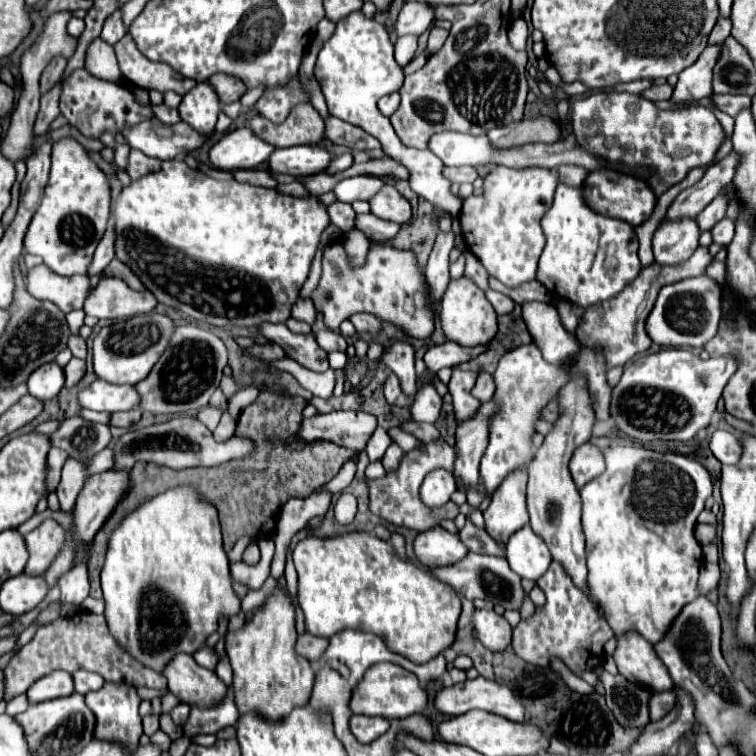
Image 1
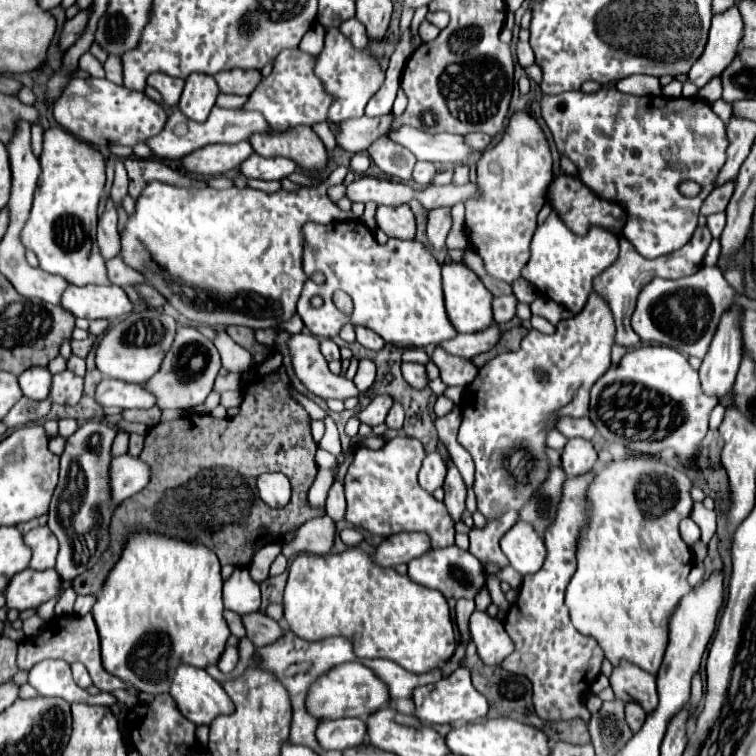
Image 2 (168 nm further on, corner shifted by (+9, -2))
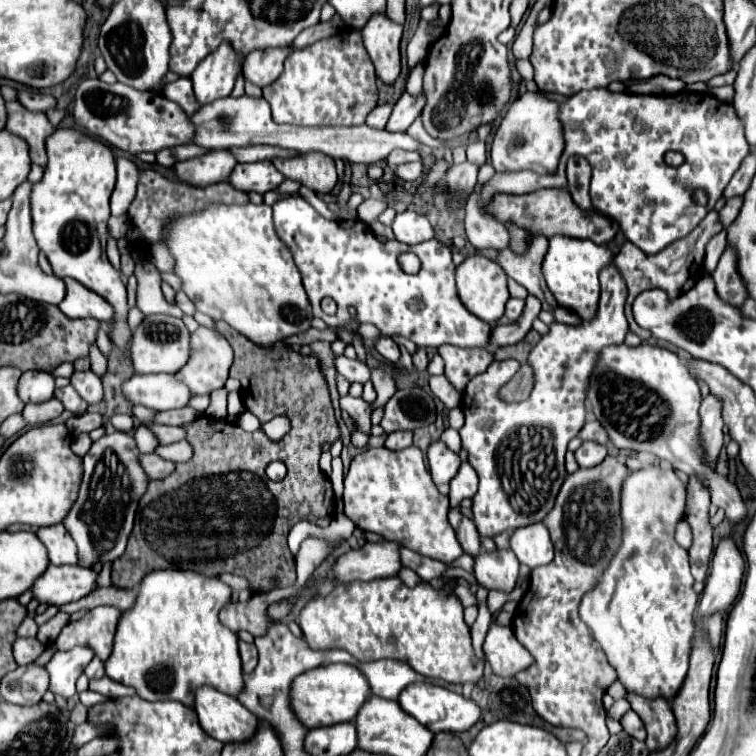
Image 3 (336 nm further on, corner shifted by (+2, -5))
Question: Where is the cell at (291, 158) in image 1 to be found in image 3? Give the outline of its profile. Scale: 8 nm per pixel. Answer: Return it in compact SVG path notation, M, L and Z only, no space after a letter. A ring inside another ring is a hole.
M257 161L257 163L239 163L233 169L229 183L241 191L265 193L277 189L283 183L283 179L285 175L279 173L271 161Z

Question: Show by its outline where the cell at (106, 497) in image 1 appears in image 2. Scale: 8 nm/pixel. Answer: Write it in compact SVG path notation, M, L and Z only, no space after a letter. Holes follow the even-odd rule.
M124 454L112 460L110 472L110 486L114 502L124 502L126 498L140 492L150 482L150 466L136 456Z

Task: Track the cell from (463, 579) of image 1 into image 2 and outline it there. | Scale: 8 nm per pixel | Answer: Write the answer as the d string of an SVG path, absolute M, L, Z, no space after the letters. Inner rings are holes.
M458 546L428 550L428 554L424 554L424 558L416 558L414 562L408 562L408 576L418 584L440 590L446 596L446 600L450 600L450 598L454 598L454 600L474 598L476 592L486 582L484 574L482 574L482 564L470 552L460 550Z

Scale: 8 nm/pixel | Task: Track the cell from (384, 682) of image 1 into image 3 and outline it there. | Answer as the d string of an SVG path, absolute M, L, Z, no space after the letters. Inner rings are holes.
M347 663L311 669L309 673L303 673L301 677L297 677L297 681L293 681L293 709L297 709L297 717L301 717L301 723L309 729L353 721L369 697L371 687L365 675L355 665Z

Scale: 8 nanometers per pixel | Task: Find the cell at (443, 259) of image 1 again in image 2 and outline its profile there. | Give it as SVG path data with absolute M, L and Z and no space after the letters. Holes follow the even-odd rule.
M434 208L428 212L428 242L434 250L444 248L446 234L450 232L452 226L452 216L450 208Z

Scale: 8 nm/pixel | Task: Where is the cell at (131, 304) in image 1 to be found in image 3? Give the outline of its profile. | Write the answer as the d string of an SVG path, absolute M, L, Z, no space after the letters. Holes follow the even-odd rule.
M65 277L63 279L67 285L67 295L65 299L59 303L59 309L71 317L71 319L83 319L83 317L93 317L99 323L111 321L113 319L113 305L103 299L101 295L97 295L95 291L83 287L79 281Z

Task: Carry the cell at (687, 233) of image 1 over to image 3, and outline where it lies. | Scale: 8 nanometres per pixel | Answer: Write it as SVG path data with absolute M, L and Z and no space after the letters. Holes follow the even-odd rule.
M591 89L589 93L577 93L577 97L569 97L559 105L559 121L563 125L565 151L559 161L559 169L553 177L537 175L529 171L521 173L495 173L481 191L481 199L489 201L497 193L505 195L523 195L533 193L543 187L567 187L565 163L573 155L581 155L589 161L593 169L591 177L591 201L593 209L605 213L619 221L625 237L637 245L647 255L655 255L665 249L675 239L689 235L701 219L715 207L721 197L727 181L733 177L741 161L749 153L749 145L745 141L745 133L741 129L741 121L733 113L733 105L719 101L711 93L689 93L681 91L677 95L631 95L631 93L611 93L609 89ZM667 151L679 151L685 157L685 163L679 167L665 165L663 157ZM691 187L705 189L709 195L709 203L705 207L695 205L691 199Z

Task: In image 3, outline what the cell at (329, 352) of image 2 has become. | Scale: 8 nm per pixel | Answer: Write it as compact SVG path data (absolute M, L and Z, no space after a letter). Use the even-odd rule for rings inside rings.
M337 355L337 357L335 357L335 367L337 367L337 371L339 371L345 379L349 379L351 383L353 383L353 381L365 383L365 381L369 381L369 377L371 377L369 367L367 367L363 361L359 361L359 359L347 359L345 355Z

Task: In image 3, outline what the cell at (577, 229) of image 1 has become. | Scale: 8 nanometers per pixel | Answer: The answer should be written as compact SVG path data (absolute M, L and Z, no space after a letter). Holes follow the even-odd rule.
M553 235L549 239L549 251L543 259L543 277L561 307L575 311L581 319L593 319L599 301L599 271L611 265L613 257L615 255L607 245L597 245L589 239Z

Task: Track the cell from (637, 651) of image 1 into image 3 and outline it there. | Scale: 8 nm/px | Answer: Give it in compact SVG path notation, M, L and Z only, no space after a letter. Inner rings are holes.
M627 691L625 699L631 703L631 709L643 719L647 729L647 747L649 751L659 751L669 745L669 741L675 737L675 717L671 711L671 705L665 697L645 699L633 691Z

